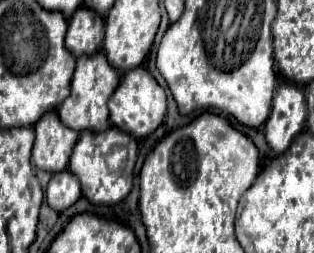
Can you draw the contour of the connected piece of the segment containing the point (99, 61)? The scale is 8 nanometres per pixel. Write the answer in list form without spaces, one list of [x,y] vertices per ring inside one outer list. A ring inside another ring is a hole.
[[[102,49],[92,53],[92,57],[78,57],[76,71],[72,77],[72,93],[62,101],[62,105],[58,109],[62,123],[76,131],[84,131],[84,129],[102,131],[102,129],[110,127],[108,97],[112,95],[112,91],[116,89],[118,83],[120,83],[120,73],[116,73],[116,69],[112,69],[112,65],[108,65],[108,59],[104,57]]]

